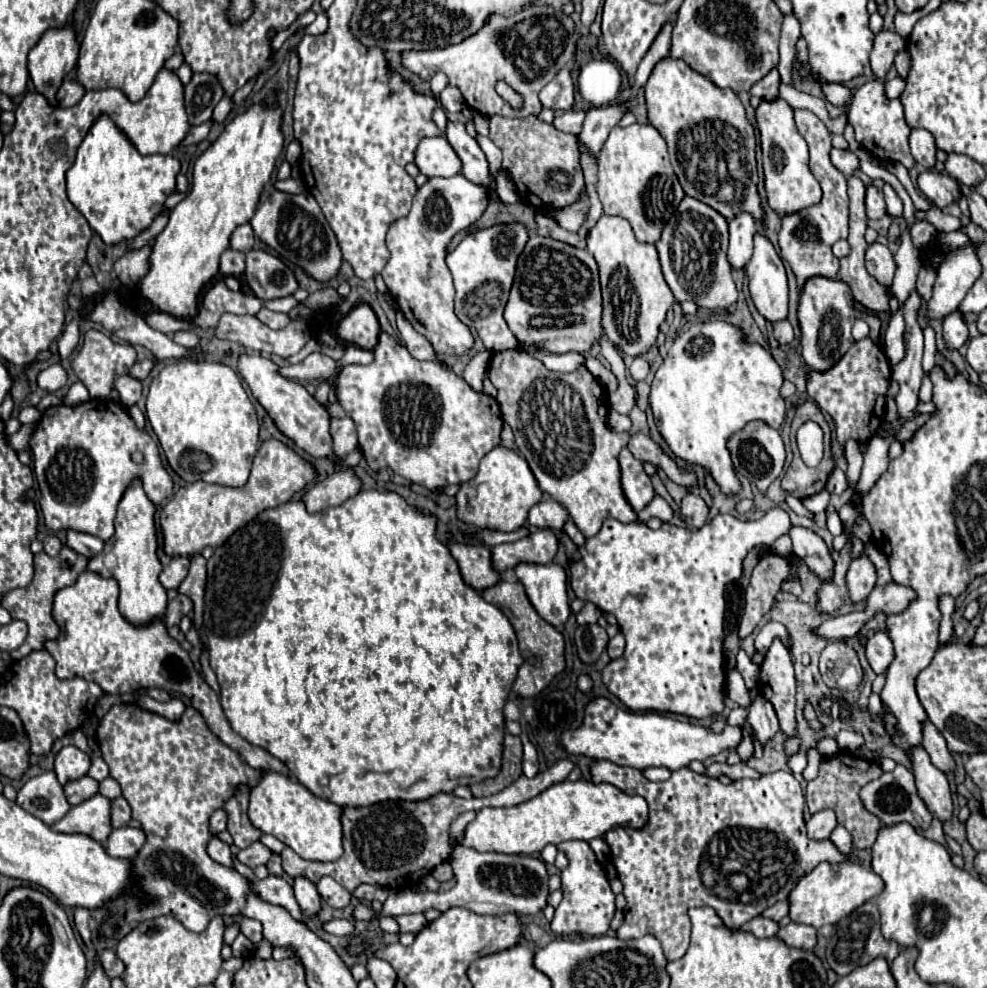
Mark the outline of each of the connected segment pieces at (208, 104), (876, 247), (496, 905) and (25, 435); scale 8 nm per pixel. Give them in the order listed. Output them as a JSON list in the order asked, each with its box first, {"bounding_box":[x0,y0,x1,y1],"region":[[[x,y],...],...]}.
[{"bounding_box":[184,73,224,127],"region":[[[194,73],[190,83],[184,85],[184,103],[188,123],[192,127],[210,121],[216,103],[224,97],[224,91],[214,75]]]},{"bounding_box":[866,243,900,315],"region":[[[872,243],[866,251],[866,269],[882,287],[886,287],[890,297],[890,315],[894,315],[900,309],[900,305],[896,295],[892,293],[892,277],[894,277],[896,265],[890,249],[882,243]]]},{"bounding_box":[380,845,548,915],"region":[[[458,845],[448,861],[450,862],[456,887],[440,893],[412,893],[410,889],[390,891],[380,915],[404,915],[404,913],[424,913],[426,909],[448,911],[452,907],[464,907],[478,915],[504,915],[504,913],[524,913],[534,915],[544,909],[548,899],[548,873],[540,859],[526,855],[500,855],[500,853],[478,853],[468,847]]]},{"bounding_box":[6,425,34,451],"region":[[[22,425],[22,429],[20,429],[18,433],[8,435],[8,437],[6,437],[6,439],[8,439],[8,445],[10,445],[14,451],[24,451],[24,449],[28,449],[28,439],[30,439],[30,435],[32,435],[32,427],[34,427],[34,425]]]}]

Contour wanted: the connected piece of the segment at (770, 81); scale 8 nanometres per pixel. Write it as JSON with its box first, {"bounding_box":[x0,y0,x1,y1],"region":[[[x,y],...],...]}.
{"bounding_box":[750,69,780,101],"region":[[[772,69],[768,75],[764,75],[764,77],[750,89],[750,93],[756,95],[756,97],[760,97],[760,99],[772,101],[772,99],[778,97],[778,87],[780,87],[780,75],[778,75],[776,69]]]}

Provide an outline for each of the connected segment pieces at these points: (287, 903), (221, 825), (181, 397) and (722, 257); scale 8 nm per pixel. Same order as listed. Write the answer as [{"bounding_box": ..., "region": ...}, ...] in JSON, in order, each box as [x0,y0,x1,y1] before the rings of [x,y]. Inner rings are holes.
[{"bounding_box":[252,875,304,921],"region":[[[268,875],[266,879],[254,883],[252,891],[266,903],[270,905],[280,905],[284,907],[294,919],[298,921],[304,921],[304,915],[296,903],[296,897],[294,897],[294,891],[290,887],[290,883],[282,877],[274,877],[274,875]]]},{"bounding_box":[210,809,226,835],"region":[[[222,809],[214,811],[214,815],[210,817],[210,833],[212,835],[218,835],[220,831],[226,829],[226,813]]]},{"bounding_box":[146,359,258,487],"region":[[[194,359],[168,363],[150,385],[146,415],[170,467],[184,481],[244,487],[258,451],[258,419],[240,377],[228,365]]]},{"bounding_box":[656,197,738,309],"region":[[[684,197],[672,219],[664,225],[656,249],[664,279],[678,303],[690,299],[704,309],[726,309],[738,299],[738,291],[732,281],[732,269],[726,259],[728,223],[706,203]]]}]

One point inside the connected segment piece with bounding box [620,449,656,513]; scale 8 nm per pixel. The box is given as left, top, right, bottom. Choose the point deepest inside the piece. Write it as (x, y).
(637, 487)

